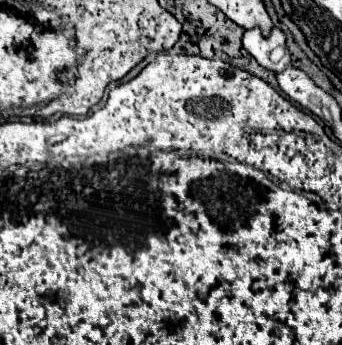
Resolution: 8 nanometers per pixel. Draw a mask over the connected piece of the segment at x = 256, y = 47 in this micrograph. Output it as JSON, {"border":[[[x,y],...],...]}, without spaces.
{"border":[[[260,28],[246,30],[242,36],[244,48],[256,58],[256,62],[272,72],[280,72],[290,64],[290,52],[282,30],[272,28],[270,36],[262,36]]]}

